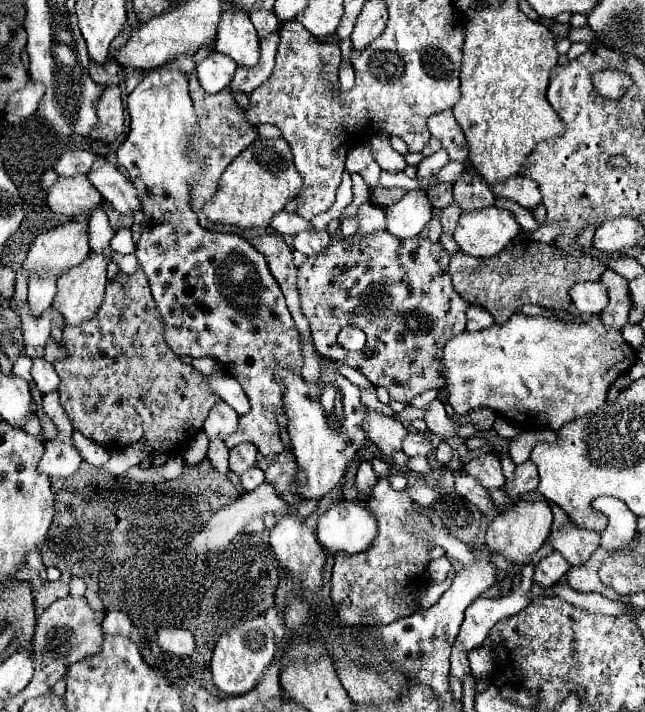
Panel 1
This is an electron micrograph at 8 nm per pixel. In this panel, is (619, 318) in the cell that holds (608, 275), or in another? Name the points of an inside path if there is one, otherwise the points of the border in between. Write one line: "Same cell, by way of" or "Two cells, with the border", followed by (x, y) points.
Same cell, by way of (623, 307)

